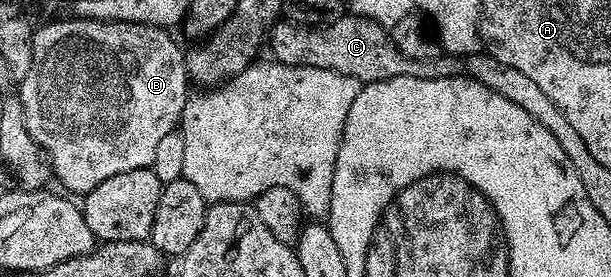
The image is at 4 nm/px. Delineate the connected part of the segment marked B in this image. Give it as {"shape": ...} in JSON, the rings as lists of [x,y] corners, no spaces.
{"shape":[[[73,16],[67,17],[67,22],[50,22],[47,26],[38,26],[34,32],[34,39],[32,40],[32,68],[28,68],[28,76],[24,76],[20,79],[19,90],[16,90],[16,96],[22,101],[22,107],[24,108],[24,124],[28,128],[28,132],[32,136],[32,140],[36,140],[36,144],[41,148],[46,155],[50,158],[50,169],[53,177],[58,178],[71,190],[71,195],[79,194],[79,196],[85,196],[89,194],[92,188],[96,188],[96,184],[104,184],[104,180],[108,180],[108,176],[120,176],[120,172],[132,172],[133,170],[145,170],[153,167],[155,164],[154,157],[158,154],[158,149],[162,146],[162,141],[169,136],[170,133],[175,133],[176,127],[181,123],[182,113],[186,107],[188,101],[188,93],[186,94],[186,82],[188,83],[188,71],[186,68],[187,55],[182,54],[180,47],[174,43],[174,38],[169,29],[160,26],[145,26],[144,24],[138,24],[136,22],[101,22],[100,20],[88,20],[87,18],[75,18]]]}

